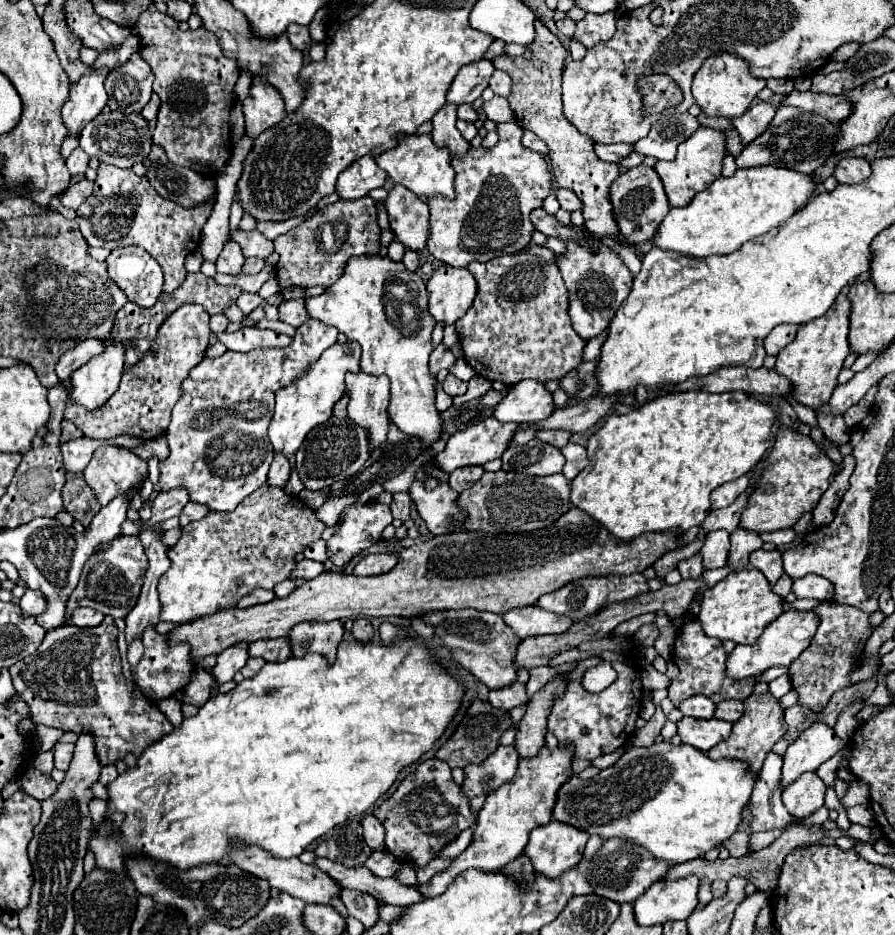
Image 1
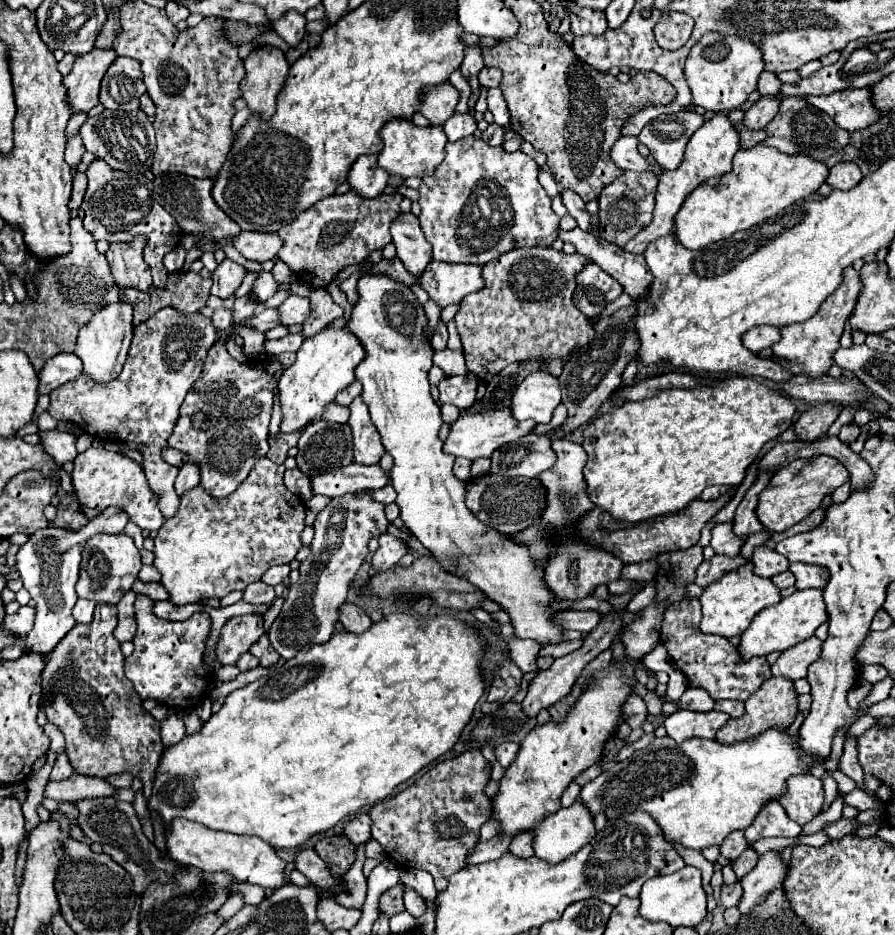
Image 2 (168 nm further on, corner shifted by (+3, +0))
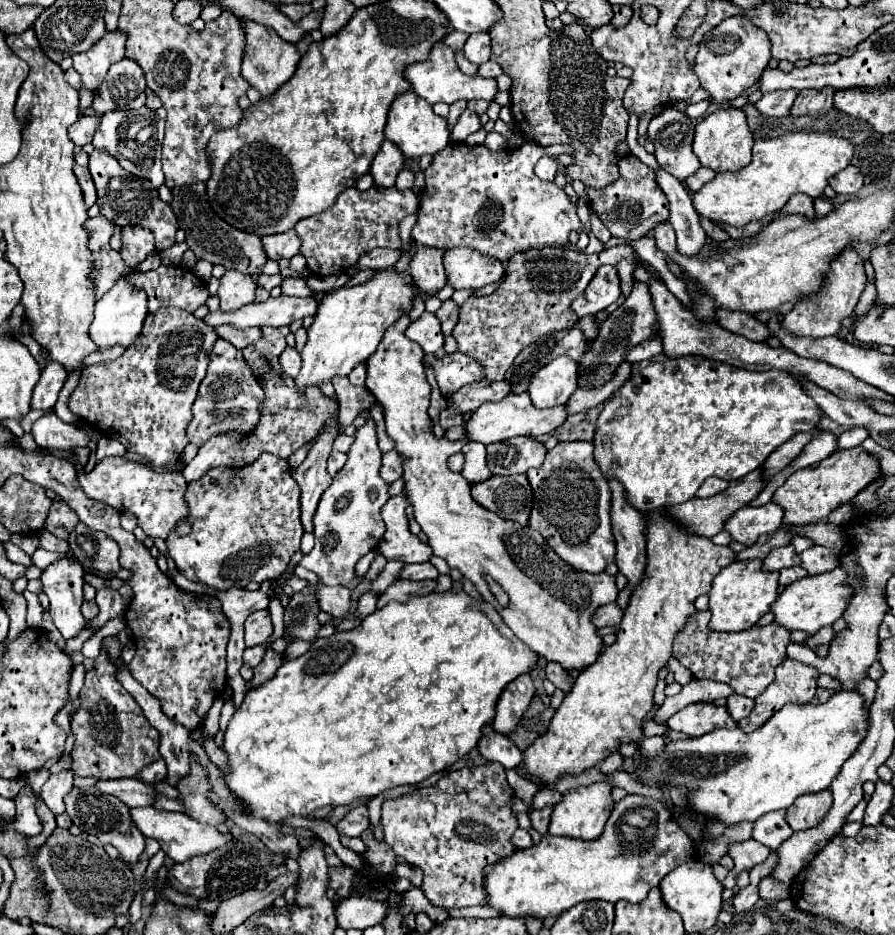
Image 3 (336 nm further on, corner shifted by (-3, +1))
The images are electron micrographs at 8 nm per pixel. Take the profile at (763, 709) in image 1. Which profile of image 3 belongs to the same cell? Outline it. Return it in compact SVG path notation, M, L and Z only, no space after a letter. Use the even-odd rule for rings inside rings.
M783 659L777 667L775 681L755 697L755 707L749 717L739 721L739 727L745 733L759 729L775 711L779 711L787 701L807 703L813 699L817 691L817 671L813 667L797 661L797 659Z

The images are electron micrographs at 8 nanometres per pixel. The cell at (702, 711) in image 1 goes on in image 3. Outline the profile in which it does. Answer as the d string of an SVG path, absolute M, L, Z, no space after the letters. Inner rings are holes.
M693 679L691 683L683 685L677 695L665 699L665 703L655 711L653 721L655 723L667 723L667 719L671 715L675 715L679 709L687 707L689 703L699 703L699 701L713 703L717 699L729 697L731 693L733 693L733 689L725 683L717 683L711 679L709 681L707 679Z

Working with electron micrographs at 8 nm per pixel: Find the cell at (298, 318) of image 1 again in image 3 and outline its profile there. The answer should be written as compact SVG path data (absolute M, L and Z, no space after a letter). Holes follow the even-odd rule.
M221 325L215 331L217 331L219 339L225 339L225 341L233 343L233 347L237 347L237 349L245 349L247 345L261 339L261 329L257 329L257 327L235 329L235 327L229 327L229 325Z

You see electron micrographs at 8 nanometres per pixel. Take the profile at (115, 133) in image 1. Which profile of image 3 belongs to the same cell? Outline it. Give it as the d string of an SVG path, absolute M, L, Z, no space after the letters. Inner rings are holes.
M149 107L131 111L111 111L101 117L101 125L93 137L93 147L111 153L119 165L133 177L151 181L153 189L163 185L161 171L161 143L163 143L165 121Z

